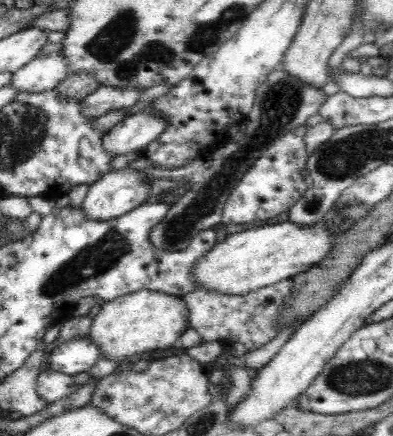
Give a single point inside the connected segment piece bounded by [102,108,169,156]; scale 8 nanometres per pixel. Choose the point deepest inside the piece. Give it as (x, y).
(133, 132)

